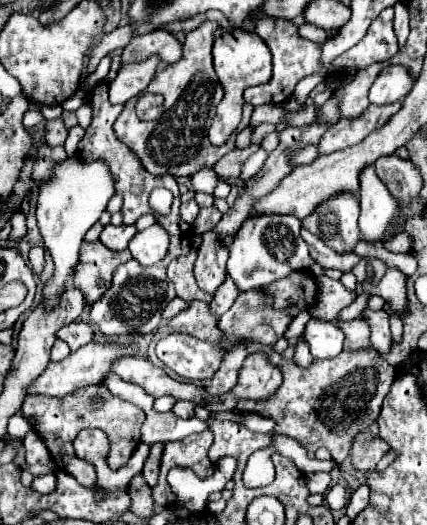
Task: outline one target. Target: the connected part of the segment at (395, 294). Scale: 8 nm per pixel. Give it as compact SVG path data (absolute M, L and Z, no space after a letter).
M368 264L363 291L369 295L380 294L384 300L390 302L394 316L402 320L404 314L406 314L406 276L396 268L388 268L384 278L378 282L378 286L375 286L370 282L372 275L373 269Z

